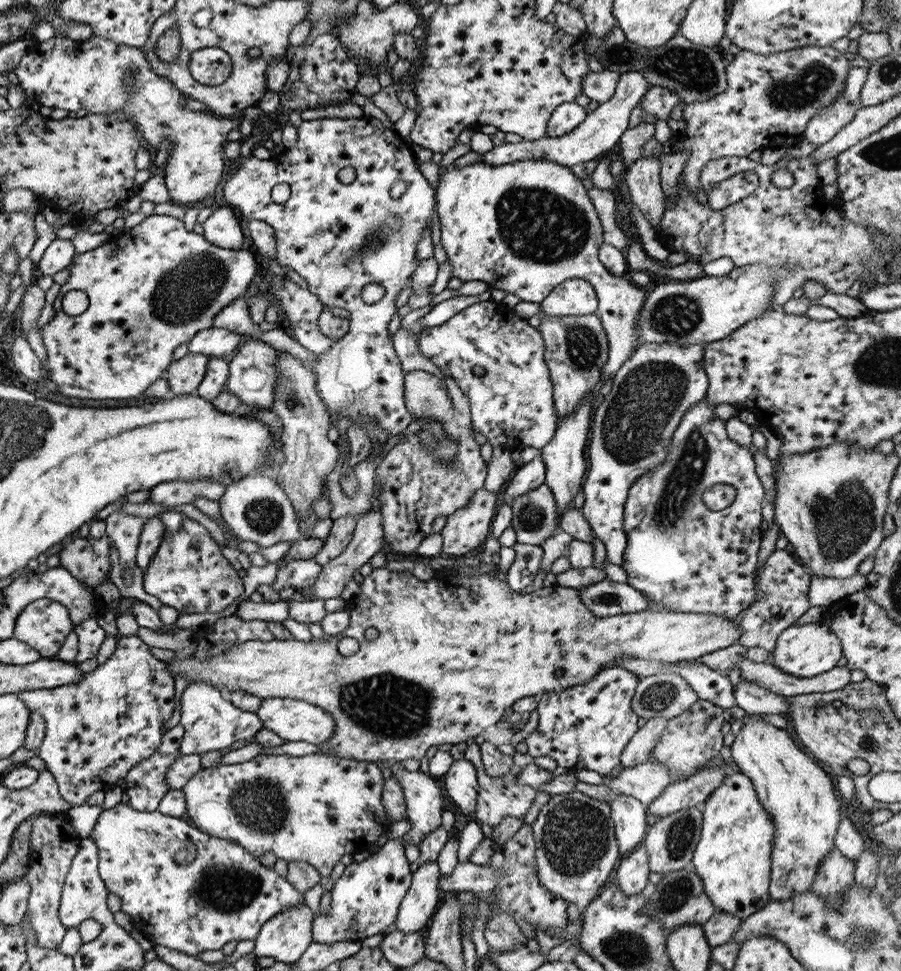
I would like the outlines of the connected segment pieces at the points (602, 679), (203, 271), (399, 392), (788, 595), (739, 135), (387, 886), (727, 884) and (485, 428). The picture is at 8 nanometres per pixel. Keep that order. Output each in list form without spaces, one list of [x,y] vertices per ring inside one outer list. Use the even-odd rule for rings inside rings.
[[[614,666],[600,671],[586,684],[538,696],[538,728],[520,737],[526,741],[527,753],[534,758],[550,756],[569,772],[595,770],[606,776],[621,766],[623,750],[639,729],[639,716],[631,705],[639,682],[634,675],[628,669]]]
[[[153,214],[146,217],[138,226],[132,229],[122,230],[113,235],[107,243],[93,250],[80,253],[70,264],[70,276],[68,280],[61,286],[54,303],[53,317],[44,324],[41,328],[43,345],[46,349],[46,368],[42,373],[42,381],[45,379],[51,380],[56,384],[58,392],[64,396],[72,396],[72,398],[86,398],[86,400],[128,400],[128,398],[137,398],[142,396],[143,392],[158,379],[162,377],[162,372],[165,372],[167,366],[173,361],[172,355],[174,351],[186,340],[190,340],[193,336],[204,329],[212,328],[213,318],[225,306],[228,306],[234,299],[240,298],[246,294],[246,289],[250,286],[256,268],[259,262],[259,257],[252,249],[239,248],[232,250],[231,248],[220,248],[206,240],[204,235],[194,233],[194,231],[186,231],[184,221],[172,216],[160,216]],[[69,290],[78,290],[85,292],[89,296],[88,308],[80,314],[80,316],[72,316],[66,314],[62,310],[63,296]]]
[[[364,115],[361,118],[350,119],[320,118],[318,120],[303,120],[296,132],[296,145],[285,148],[284,152],[266,160],[260,160],[254,155],[249,155],[248,157],[238,155],[238,157],[233,160],[227,160],[232,161],[233,164],[239,164],[239,168],[236,167],[232,178],[230,178],[226,184],[223,184],[224,199],[229,203],[231,208],[238,208],[248,221],[262,220],[266,222],[266,224],[270,224],[270,226],[274,227],[277,238],[277,253],[275,258],[278,264],[289,266],[298,276],[302,276],[307,282],[307,289],[312,292],[312,294],[315,294],[328,307],[336,306],[349,311],[349,331],[338,341],[334,342],[334,345],[330,347],[328,353],[318,355],[319,361],[316,361],[316,365],[312,365],[308,361],[301,361],[301,363],[310,367],[315,372],[317,378],[316,390],[327,406],[333,422],[340,422],[340,420],[346,418],[346,416],[350,416],[350,418],[353,419],[353,423],[357,418],[362,418],[362,421],[360,421],[362,431],[366,433],[373,442],[371,454],[366,459],[375,459],[383,449],[376,446],[376,441],[372,439],[372,435],[369,435],[366,431],[366,424],[370,418],[375,418],[377,429],[389,430],[391,432],[390,437],[405,431],[406,427],[412,422],[412,416],[408,412],[407,405],[405,404],[405,388],[403,385],[405,383],[405,374],[402,370],[401,360],[398,358],[398,355],[396,355],[392,338],[390,338],[390,334],[388,333],[388,324],[390,324],[393,314],[396,314],[398,309],[396,307],[396,299],[400,296],[400,292],[408,286],[413,272],[421,263],[420,259],[416,259],[416,246],[418,246],[418,242],[420,242],[420,238],[422,238],[422,232],[426,230],[427,226],[431,226],[432,224],[432,214],[434,214],[434,205],[437,204],[437,201],[435,200],[435,191],[432,189],[430,182],[428,182],[422,173],[420,173],[420,169],[418,169],[419,164],[417,163],[414,153],[411,152],[410,145],[411,143],[409,141],[399,137],[393,130],[385,128],[380,120],[376,120],[376,118],[372,116]],[[346,166],[352,166],[352,168],[356,170],[356,178],[349,184],[342,183],[342,181],[338,179],[338,172],[340,172],[342,168],[346,168]],[[280,182],[286,182],[291,188],[290,199],[286,200],[284,204],[272,202],[272,196],[270,195],[272,188],[274,188],[276,184],[280,184]],[[396,182],[406,182],[407,188],[406,192],[404,192],[400,198],[394,200],[390,195],[390,188],[392,188],[392,184],[396,184]],[[370,282],[376,282],[376,284],[384,286],[386,292],[380,301],[373,304],[364,302],[360,295],[362,294],[362,288],[364,288],[366,284],[370,284]]]
[[[790,549],[775,550],[768,560],[760,566],[758,578],[756,578],[756,587],[764,593],[761,601],[755,601],[748,609],[744,610],[744,616],[740,621],[740,628],[743,633],[736,643],[728,648],[721,648],[716,652],[709,652],[701,656],[700,662],[717,670],[725,672],[732,669],[737,662],[747,658],[749,648],[760,647],[767,650],[770,654],[775,652],[778,637],[786,628],[795,624],[796,621],[811,607],[808,598],[808,589],[810,589],[811,576],[804,568],[803,564],[797,561]]]
[[[831,46],[800,47],[772,54],[758,54],[740,49],[730,64],[726,66],[727,88],[710,100],[681,104],[679,116],[687,122],[686,131],[676,134],[680,140],[681,151],[688,152],[690,158],[685,161],[681,173],[680,185],[684,185],[689,193],[698,198],[699,178],[708,161],[726,156],[748,157],[752,152],[764,151],[768,148],[786,147],[803,140],[807,124],[822,108],[840,100],[846,76],[850,72],[850,57]]]
[[[402,838],[390,839],[375,853],[361,855],[346,866],[342,876],[334,881],[328,912],[315,914],[313,941],[320,944],[362,941],[383,933],[387,926],[394,926],[400,903],[410,888],[412,875]]]
[[[742,772],[728,773],[705,803],[701,839],[690,868],[704,883],[706,894],[718,911],[745,919],[769,902],[773,818],[765,811],[751,780]]]
[[[494,300],[472,304],[442,325],[422,329],[418,333],[417,343],[420,352],[451,376],[461,391],[465,392],[469,400],[473,428],[486,436],[488,439],[486,444],[491,444],[493,448],[504,445],[512,451],[522,451],[526,446],[541,450],[550,442],[559,418],[555,409],[553,382],[544,360],[544,341],[540,331],[532,327],[527,319],[520,318],[510,306],[506,306],[503,301]],[[474,366],[484,368],[484,375],[474,374],[472,371]]]

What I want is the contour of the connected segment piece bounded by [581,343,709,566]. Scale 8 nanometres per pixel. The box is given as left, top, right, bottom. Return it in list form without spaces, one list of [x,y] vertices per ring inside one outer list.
[[[646,343],[638,346],[634,355],[623,362],[623,367],[615,374],[612,389],[600,400],[591,420],[592,438],[588,448],[590,470],[586,474],[582,492],[585,503],[581,508],[593,532],[602,540],[606,548],[606,560],[622,566],[627,546],[623,529],[623,512],[630,487],[649,470],[660,464],[668,452],[673,432],[684,413],[706,397],[709,385],[702,360],[705,344],[678,346],[676,343]]]

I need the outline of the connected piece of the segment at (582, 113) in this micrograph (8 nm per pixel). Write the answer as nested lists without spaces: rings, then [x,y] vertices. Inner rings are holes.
[[[576,102],[560,104],[547,122],[547,137],[559,138],[572,132],[573,129],[585,122],[586,110]]]

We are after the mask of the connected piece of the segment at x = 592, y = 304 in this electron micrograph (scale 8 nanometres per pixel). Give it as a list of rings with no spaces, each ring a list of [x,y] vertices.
[[[566,279],[541,301],[541,310],[550,316],[582,316],[597,312],[599,298],[586,279]]]

